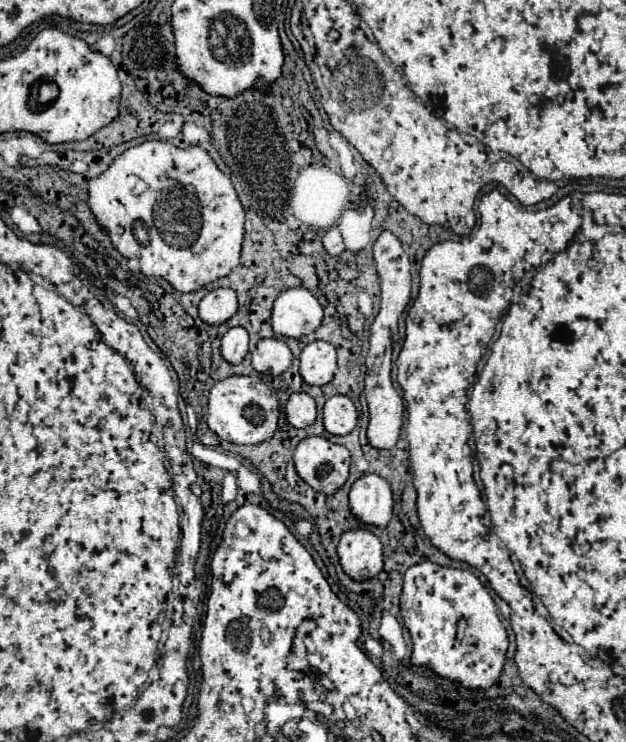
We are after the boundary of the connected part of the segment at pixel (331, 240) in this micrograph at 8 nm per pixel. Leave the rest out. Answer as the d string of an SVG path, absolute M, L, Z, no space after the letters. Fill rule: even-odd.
M328 229L322 237L322 243L326 247L326 251L332 255L332 257L340 257L344 253L344 241L342 241L342 235L338 229Z

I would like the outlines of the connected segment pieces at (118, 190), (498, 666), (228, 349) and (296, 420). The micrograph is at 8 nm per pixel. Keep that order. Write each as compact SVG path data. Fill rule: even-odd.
M144 141L130 147L98 177L88 181L88 207L112 245L126 259L138 259L144 275L166 279L178 293L198 291L204 285L230 275L240 263L244 239L244 209L240 199L214 159L202 147L180 149L168 141Z
M422 561L404 573L400 613L412 637L412 665L428 665L436 675L458 681L466 689L492 687L502 675L508 633L490 593L466 569Z
M232 327L226 331L226 335L222 337L222 357L232 363L238 365L242 363L242 359L248 353L248 333L244 327Z
M294 393L286 403L286 419L296 429L306 429L316 421L316 403L306 393Z

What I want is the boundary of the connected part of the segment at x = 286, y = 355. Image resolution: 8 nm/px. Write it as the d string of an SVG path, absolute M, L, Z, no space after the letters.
M264 339L252 353L252 367L262 375L282 375L292 363L292 351L280 339Z

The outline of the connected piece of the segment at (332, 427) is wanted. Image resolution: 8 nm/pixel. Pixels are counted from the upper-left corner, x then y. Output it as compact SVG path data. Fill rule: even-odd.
M334 395L324 405L324 427L330 435L348 435L356 427L356 407L344 395Z

